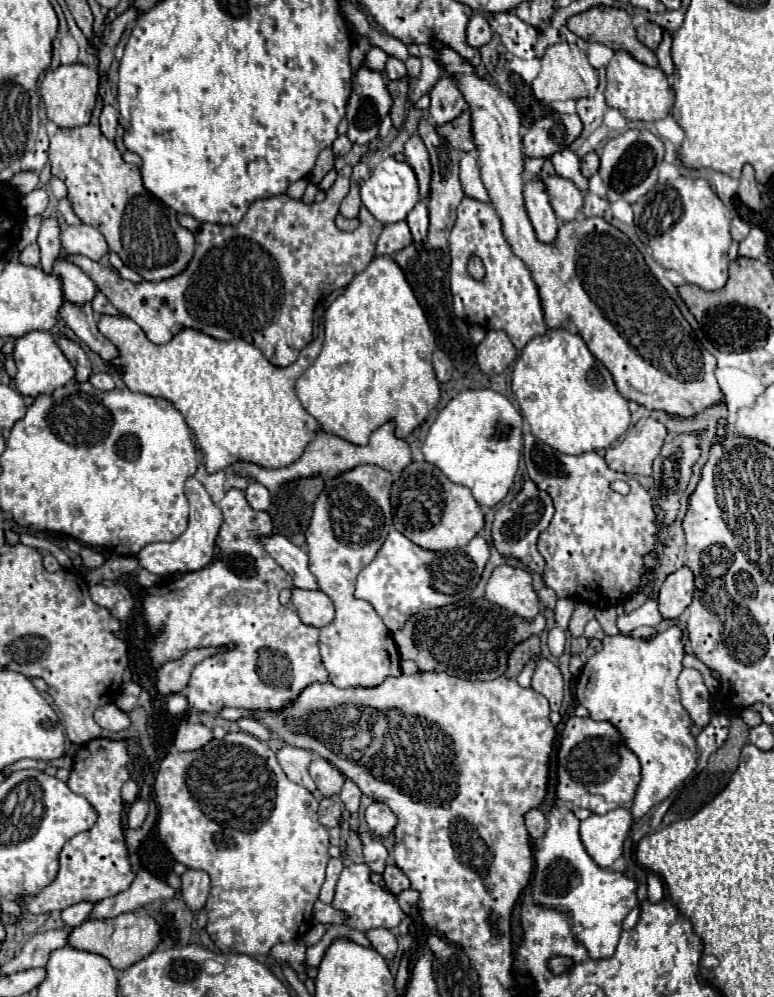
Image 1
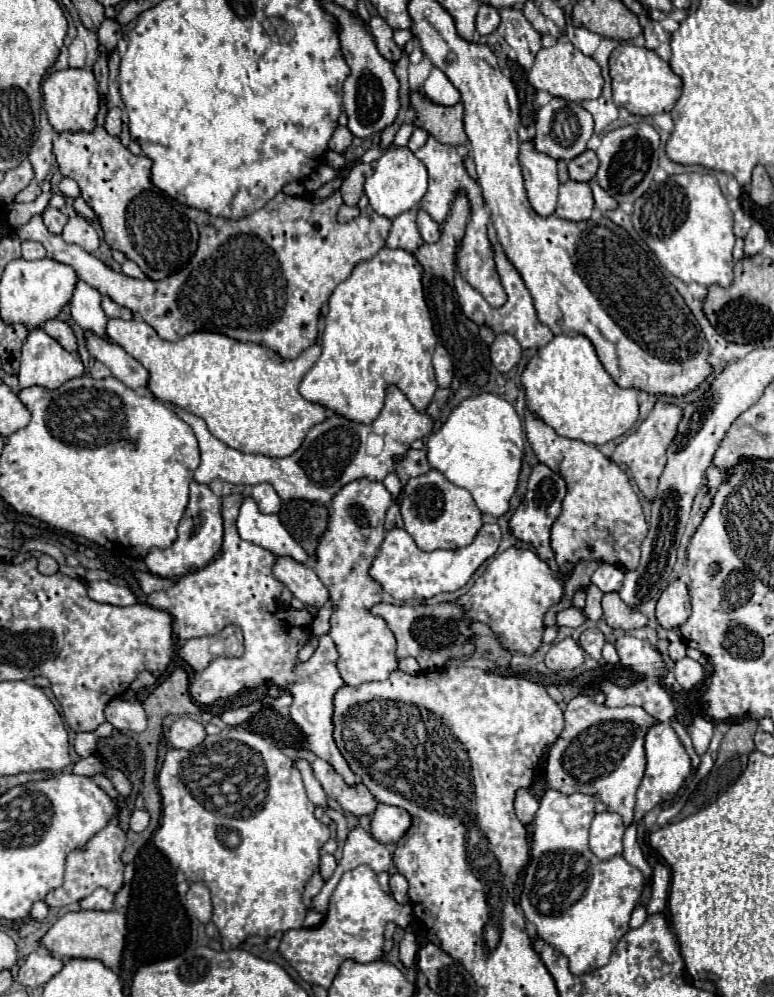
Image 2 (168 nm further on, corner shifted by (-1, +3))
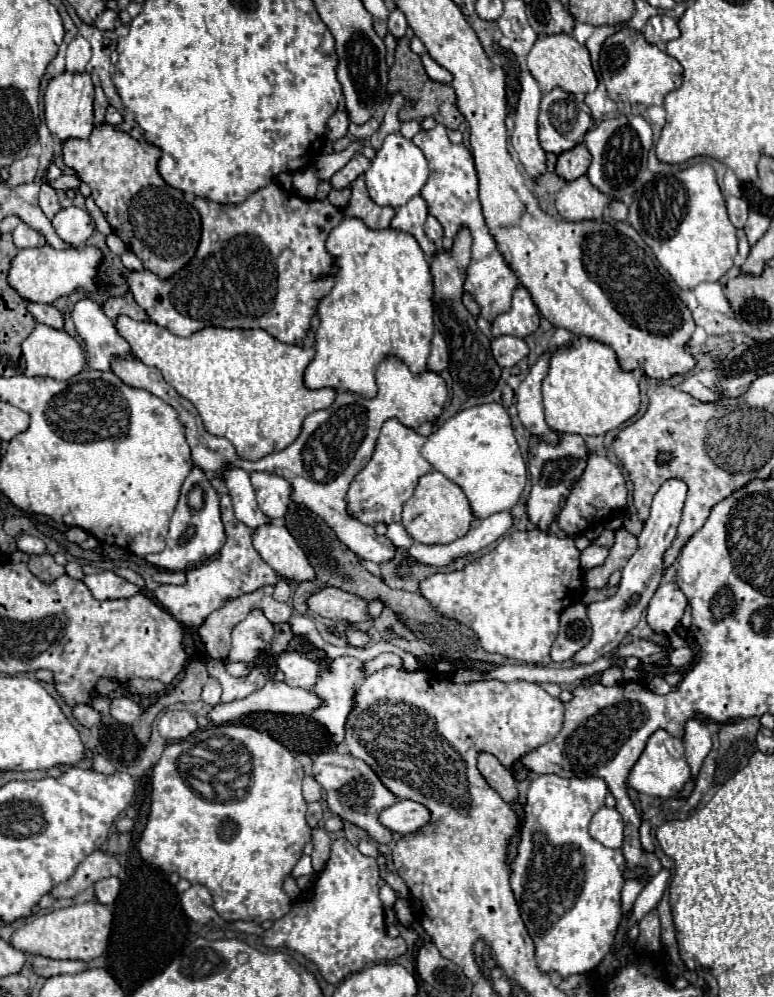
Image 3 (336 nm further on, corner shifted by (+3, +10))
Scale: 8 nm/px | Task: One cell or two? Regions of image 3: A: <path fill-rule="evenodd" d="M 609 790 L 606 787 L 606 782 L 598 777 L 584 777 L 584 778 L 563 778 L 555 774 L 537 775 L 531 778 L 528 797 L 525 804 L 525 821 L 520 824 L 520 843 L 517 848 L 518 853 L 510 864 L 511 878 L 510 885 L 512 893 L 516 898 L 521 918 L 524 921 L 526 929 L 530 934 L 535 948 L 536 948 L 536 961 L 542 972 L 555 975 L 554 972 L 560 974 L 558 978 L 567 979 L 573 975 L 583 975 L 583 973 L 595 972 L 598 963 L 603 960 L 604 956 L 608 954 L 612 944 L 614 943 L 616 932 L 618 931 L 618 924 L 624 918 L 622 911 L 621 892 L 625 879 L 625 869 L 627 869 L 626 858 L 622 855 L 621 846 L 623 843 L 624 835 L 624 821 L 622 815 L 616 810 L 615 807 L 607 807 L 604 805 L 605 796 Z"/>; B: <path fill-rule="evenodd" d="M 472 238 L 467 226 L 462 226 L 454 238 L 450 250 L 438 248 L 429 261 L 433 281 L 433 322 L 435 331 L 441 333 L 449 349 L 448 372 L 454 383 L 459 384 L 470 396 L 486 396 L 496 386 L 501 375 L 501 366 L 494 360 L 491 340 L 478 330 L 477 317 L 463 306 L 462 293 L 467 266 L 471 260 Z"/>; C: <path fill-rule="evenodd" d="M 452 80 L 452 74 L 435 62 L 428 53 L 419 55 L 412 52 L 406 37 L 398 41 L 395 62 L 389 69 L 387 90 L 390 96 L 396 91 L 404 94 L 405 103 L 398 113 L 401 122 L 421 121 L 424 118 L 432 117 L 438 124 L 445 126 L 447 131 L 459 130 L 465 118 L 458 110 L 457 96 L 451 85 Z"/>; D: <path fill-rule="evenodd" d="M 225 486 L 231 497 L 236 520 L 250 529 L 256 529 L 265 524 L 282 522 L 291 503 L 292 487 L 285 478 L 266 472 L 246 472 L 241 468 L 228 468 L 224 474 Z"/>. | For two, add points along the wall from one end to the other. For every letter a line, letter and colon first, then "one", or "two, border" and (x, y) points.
A: two, border (604, 806), (600, 807), (591, 816), (588, 823), (588, 833), (608, 847), (620, 849)
B: one
C: two, border (421, 55), (420, 61), (425, 73), (435, 81), (450, 84)
D: two, border (250, 473), (249, 477), (255, 493), (256, 503), (273, 521)

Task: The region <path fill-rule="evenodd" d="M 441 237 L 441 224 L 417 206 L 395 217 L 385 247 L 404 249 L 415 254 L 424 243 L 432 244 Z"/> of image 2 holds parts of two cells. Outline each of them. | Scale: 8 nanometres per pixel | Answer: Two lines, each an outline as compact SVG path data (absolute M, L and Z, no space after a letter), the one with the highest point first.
M417 206L395 217L385 247L404 249L415 254L425 242L417 227Z
M417 208L417 227L426 244L439 241L441 237L441 224L436 223L424 209Z

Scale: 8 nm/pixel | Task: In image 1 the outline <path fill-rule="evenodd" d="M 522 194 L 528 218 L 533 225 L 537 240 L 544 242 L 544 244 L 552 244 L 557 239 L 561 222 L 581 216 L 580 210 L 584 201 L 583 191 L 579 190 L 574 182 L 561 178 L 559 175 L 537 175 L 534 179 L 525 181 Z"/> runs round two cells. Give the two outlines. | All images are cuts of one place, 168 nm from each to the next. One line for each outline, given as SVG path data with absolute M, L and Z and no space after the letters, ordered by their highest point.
M540 175L524 183L523 196L528 218L533 225L537 240L552 244L557 239L560 222L555 217L545 185Z
M559 175L540 176L540 180L545 185L553 212L560 223L581 216L584 193L574 182Z

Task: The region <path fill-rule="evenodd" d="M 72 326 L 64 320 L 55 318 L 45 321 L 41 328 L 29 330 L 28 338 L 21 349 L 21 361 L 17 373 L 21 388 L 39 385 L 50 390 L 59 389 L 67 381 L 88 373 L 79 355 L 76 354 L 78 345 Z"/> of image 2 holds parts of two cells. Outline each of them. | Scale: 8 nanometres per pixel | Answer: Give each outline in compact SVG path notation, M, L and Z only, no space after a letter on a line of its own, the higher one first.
M55 318L45 321L45 323L41 325L41 328L55 341L58 341L66 351L76 354L78 345L76 343L76 336L74 335L75 330L72 329L72 326L73 325L64 320L61 321L60 319Z
M42 328L29 330L28 338L21 349L20 367L17 378L21 388L30 388L39 385L46 389L54 390L62 387L67 381L83 377L88 370L82 364L79 355L66 351L58 341L55 341Z

